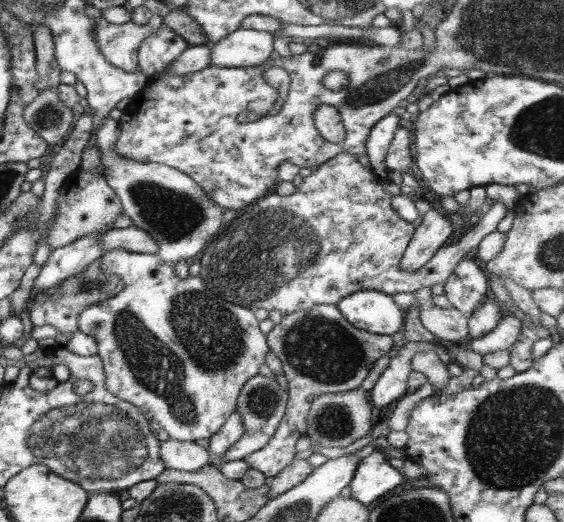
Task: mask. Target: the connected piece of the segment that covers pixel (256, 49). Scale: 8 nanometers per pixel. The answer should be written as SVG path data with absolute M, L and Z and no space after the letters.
M240 27L210 47L210 65L220 68L261 65L274 53L274 39L273 33Z

